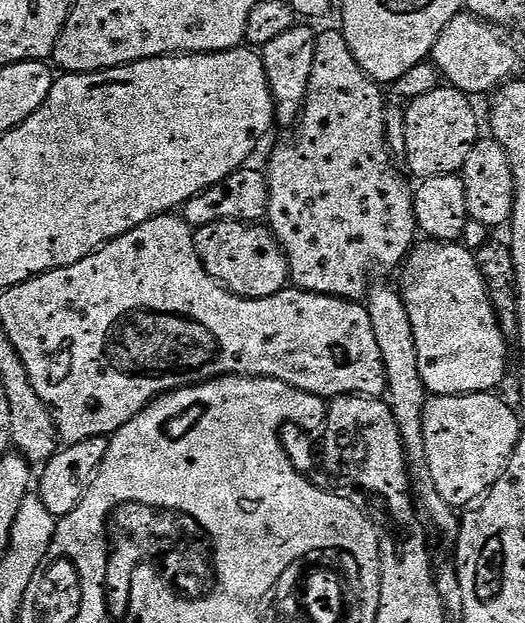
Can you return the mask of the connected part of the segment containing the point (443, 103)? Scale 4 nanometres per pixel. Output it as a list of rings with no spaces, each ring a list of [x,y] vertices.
[[[439,88],[409,103],[405,112],[407,154],[404,162],[406,166],[410,165],[415,179],[458,174],[464,160],[468,160],[468,152],[472,152],[480,137],[471,99],[453,88]]]

